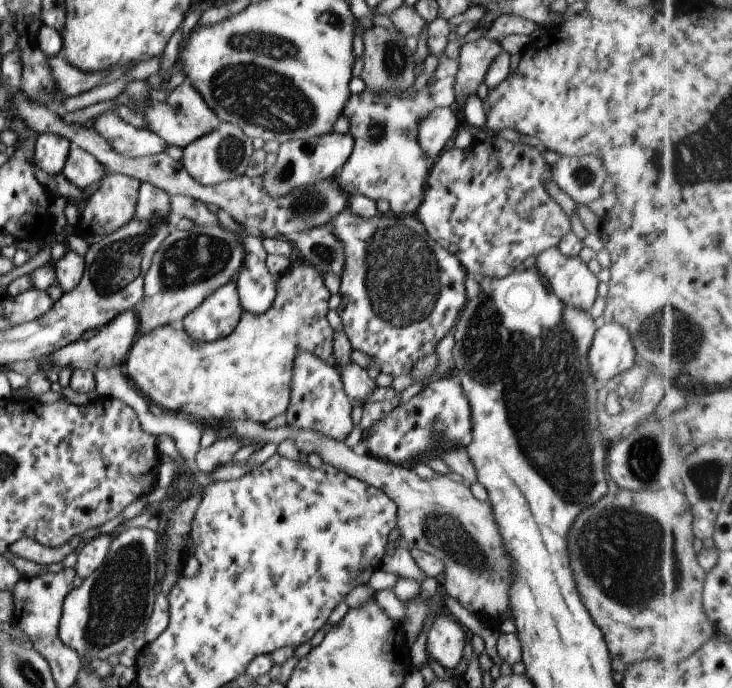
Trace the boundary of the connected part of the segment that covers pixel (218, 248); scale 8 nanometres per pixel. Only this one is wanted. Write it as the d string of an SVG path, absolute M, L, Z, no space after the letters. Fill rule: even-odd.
M195 224L189 231L172 228L153 256L143 282L144 296L140 311L139 335L152 332L164 325L178 323L210 294L227 282L236 280L244 260L240 236L218 225Z

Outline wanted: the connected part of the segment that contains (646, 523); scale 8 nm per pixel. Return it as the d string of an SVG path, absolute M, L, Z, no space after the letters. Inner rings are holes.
M682 486L638 492L620 489L619 492L614 492L614 494L606 493L596 504L592 504L584 512L580 512L578 518L574 520L570 532L568 532L568 554L570 554L574 580L576 580L576 586L578 586L578 592L580 592L580 600L584 600L592 620L602 631L611 657L620 660L626 667L650 659L684 662L684 660L692 658L692 654L696 654L704 644L708 644L716 636L716 626L708 618L707 609L702 606L704 604L702 598L706 596L709 572L700 562L702 548L699 546L697 534L695 533L695 518L695 509L692 506L691 499L688 498Z

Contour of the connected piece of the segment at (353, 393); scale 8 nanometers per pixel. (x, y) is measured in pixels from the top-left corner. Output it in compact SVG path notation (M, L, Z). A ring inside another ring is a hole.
M358 358L348 366L338 369L338 372L348 398L356 398L366 404L371 394L378 388L375 380L368 376L366 365Z

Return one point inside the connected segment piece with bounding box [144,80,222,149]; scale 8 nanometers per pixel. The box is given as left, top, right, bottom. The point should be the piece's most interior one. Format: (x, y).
(184, 117)

